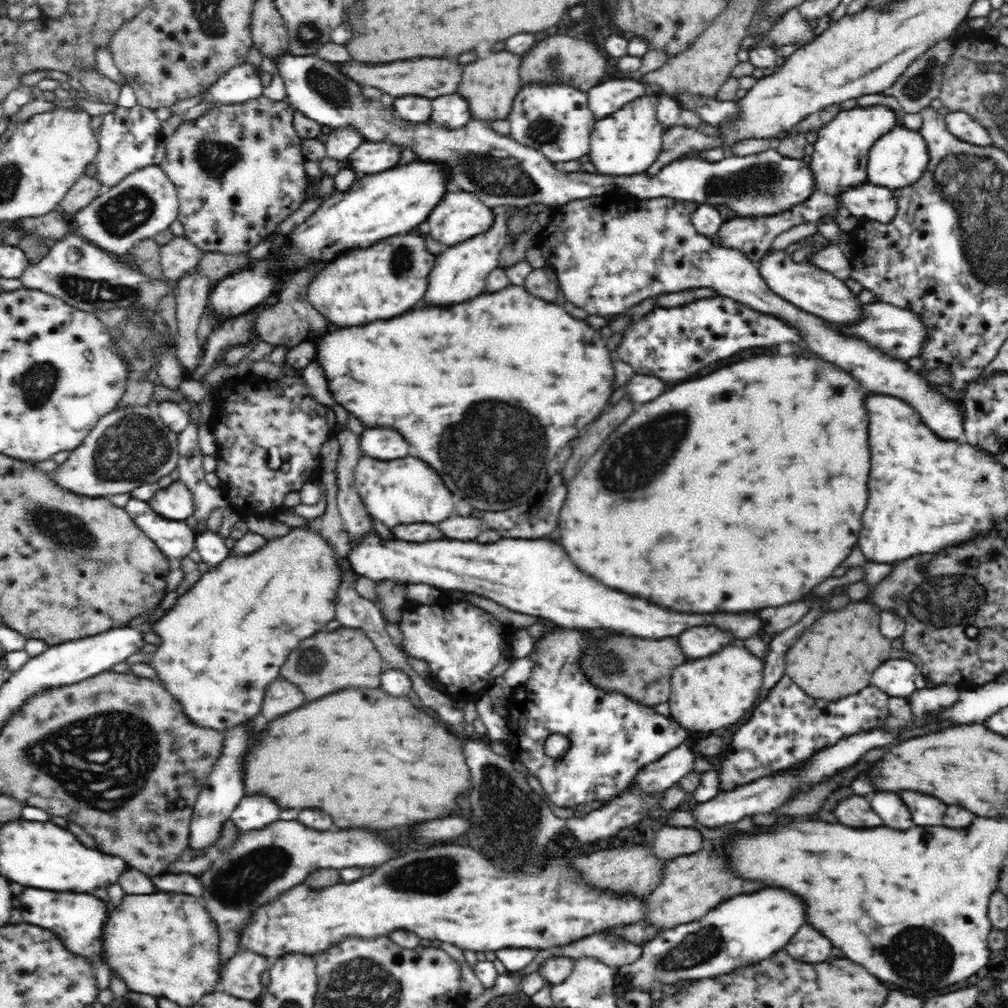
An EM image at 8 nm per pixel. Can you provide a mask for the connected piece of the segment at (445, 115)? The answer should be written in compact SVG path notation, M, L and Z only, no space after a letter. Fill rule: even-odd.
M448 94L432 100L431 120L434 120L439 126L452 126L447 130L460 130L468 122L472 122L472 113L469 110L468 102L460 98L460 94Z

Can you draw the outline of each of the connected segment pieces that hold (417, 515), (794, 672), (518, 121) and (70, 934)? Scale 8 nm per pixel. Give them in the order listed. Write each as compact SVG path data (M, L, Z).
M364 455L354 468L354 486L369 514L390 529L410 523L438 524L454 514L452 492L420 458L385 461Z
M862 601L822 616L788 650L786 674L802 690L816 694L816 698L844 698L844 694L852 694L852 690L862 690L868 686L872 670L876 670L884 658L892 658L892 644L880 634L878 624L876 608Z
M528 82L518 91L507 119L510 121L511 138L515 142L538 150L548 161L559 166L588 155L592 130L597 122L587 95L573 84L564 82L552 85Z
M28 888L24 892L24 900L21 901L24 904L20 908L24 923L51 930L68 950L88 959L94 963L95 968L98 968L102 962L103 948L103 940L100 940L103 934L100 928L104 928L102 924L107 921L104 914L110 912L106 908L109 903L102 902L94 894L68 894L68 892L50 892L50 890L36 890L36 888Z

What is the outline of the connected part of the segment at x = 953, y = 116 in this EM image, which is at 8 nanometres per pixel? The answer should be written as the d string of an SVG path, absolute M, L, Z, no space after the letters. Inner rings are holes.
M950 112L945 116L950 133L975 146L994 146L990 134L967 112Z

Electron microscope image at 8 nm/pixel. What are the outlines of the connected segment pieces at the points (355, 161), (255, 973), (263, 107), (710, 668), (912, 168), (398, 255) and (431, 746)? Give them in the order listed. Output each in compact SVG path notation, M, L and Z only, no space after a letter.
M364 142L349 156L353 171L359 175L384 172L398 165L402 151L392 142Z
M241 947L237 952L234 958L225 963L219 980L220 990L236 998L248 1001L260 1000L260 996L264 993L260 974L271 966L272 961L266 962L266 958L262 958L261 954L256 952L250 954L250 950Z
M262 94L261 97L248 99L243 103L219 105L209 109L200 117L182 123L171 137L165 139L165 156L158 166L166 173L166 176L168 176L176 188L177 198L179 199L177 219L184 227L183 236L202 249L202 252L247 255L257 244L268 239L280 226L280 223L286 220L295 210L298 210L301 204L305 202L309 183L306 180L306 172L304 172L304 154L300 150L301 137L294 130L295 122L293 117L294 108L288 102L272 101L272 99L264 97L264 94Z
M724 646L718 654L676 666L671 673L669 712L691 734L712 733L740 722L756 706L764 662L740 646Z
M898 124L870 148L867 182L890 190L912 186L928 170L929 162L928 144L920 132Z
M395 235L384 238L380 246L372 246L368 250L352 250L352 254L344 254L332 260L308 286L308 302L314 304L320 314L324 314L336 326L362 326L364 322L374 322L376 318L396 318L396 314L404 314L412 306L422 300L428 286L428 272L432 270L437 256L426 250L424 239L418 236Z
M381 687L352 688L308 702L270 722L258 736L258 746L244 758L244 784L248 796L270 796L280 808L322 808L342 830L364 822L392 830L392 826L448 816L458 806L456 798L470 790L464 758L461 738L428 709L416 707L407 696L387 694Z

